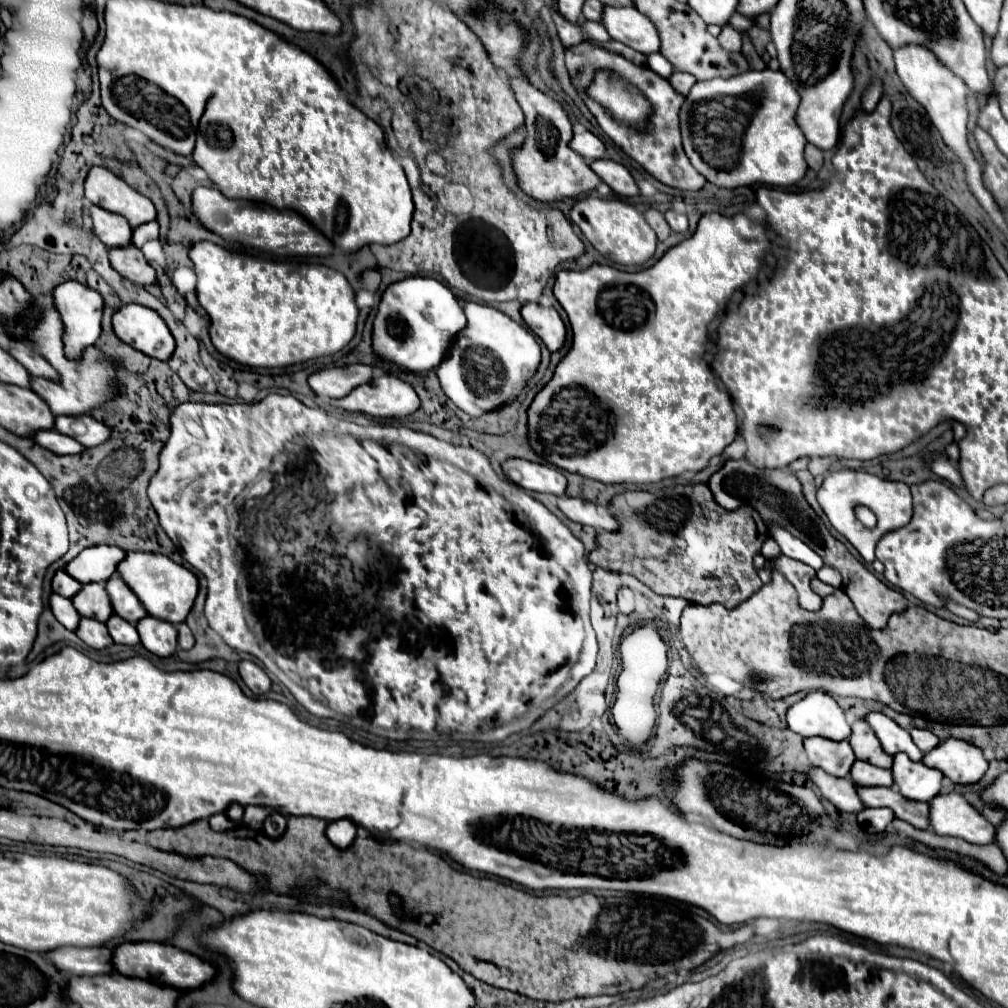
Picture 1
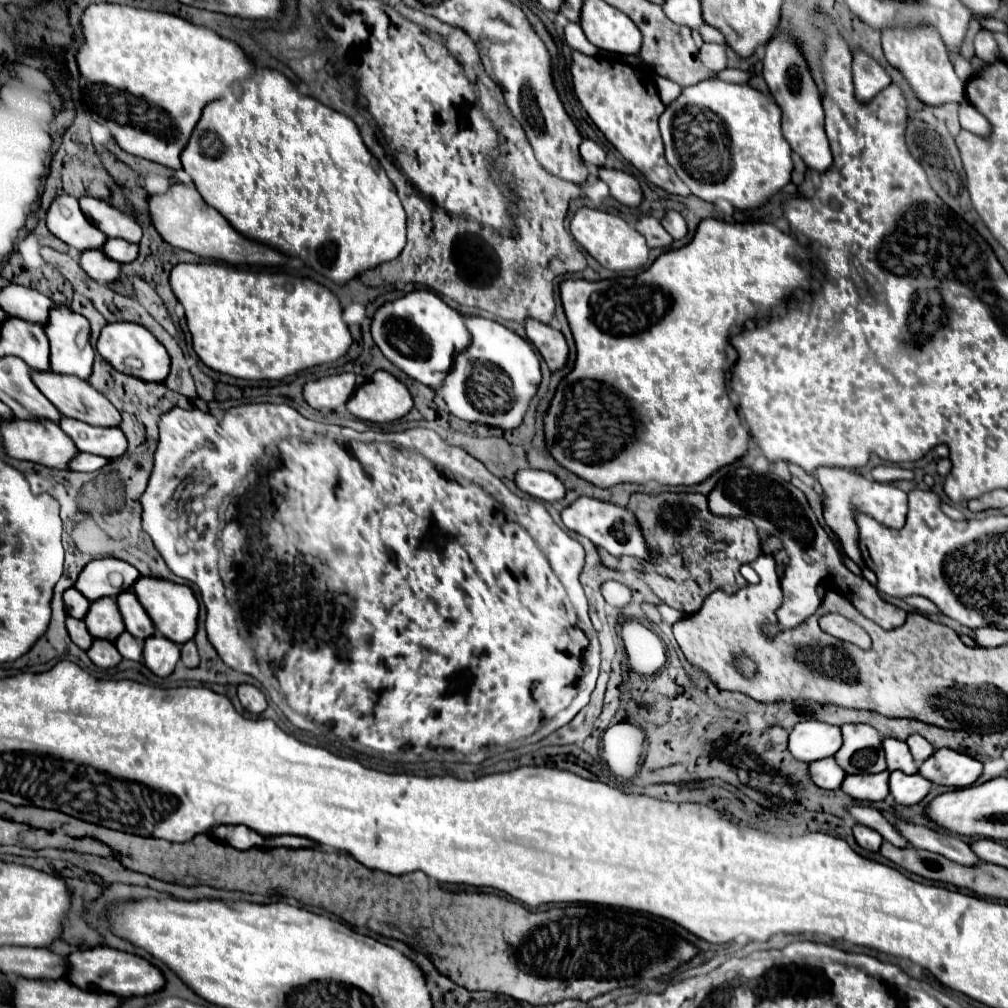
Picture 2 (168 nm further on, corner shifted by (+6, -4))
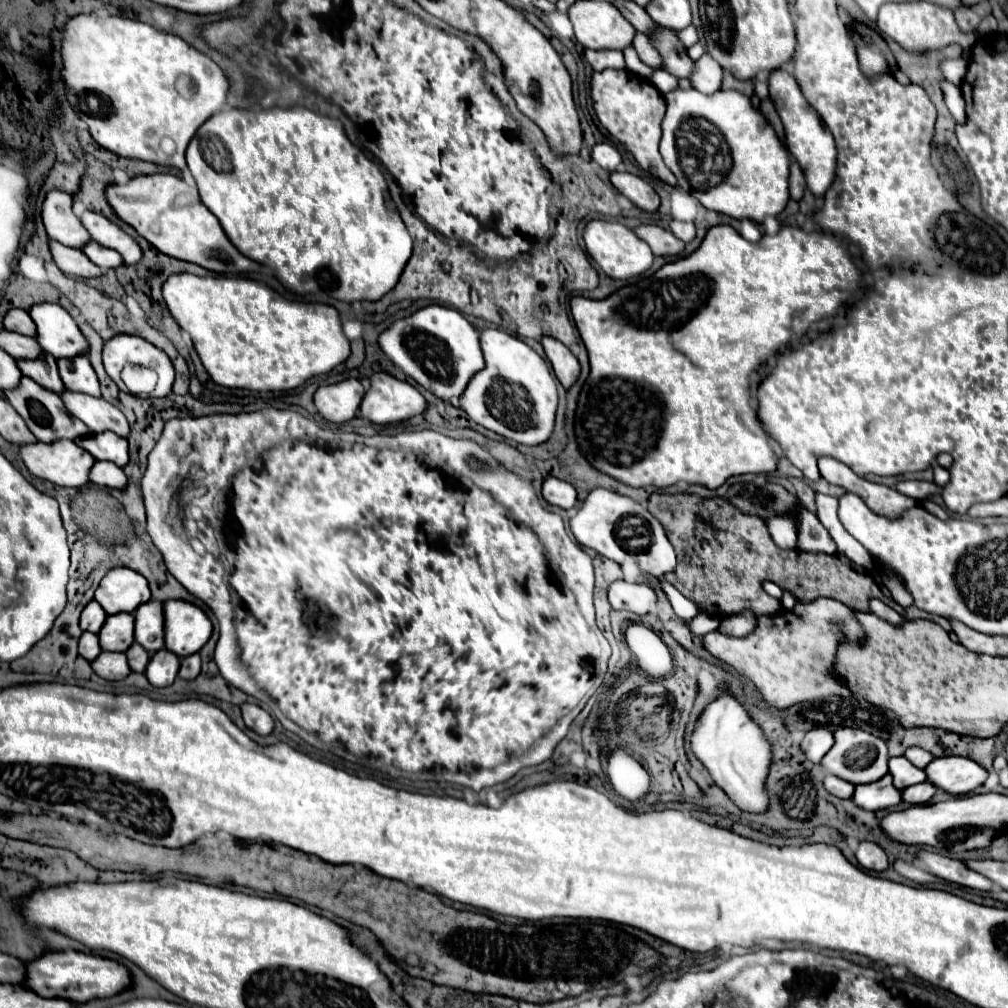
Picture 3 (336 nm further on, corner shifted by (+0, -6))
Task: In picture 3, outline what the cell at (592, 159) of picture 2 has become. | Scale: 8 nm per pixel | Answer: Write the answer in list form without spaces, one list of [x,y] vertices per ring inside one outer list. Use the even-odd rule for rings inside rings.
[[[609,143],[595,145],[591,157],[593,157],[595,163],[599,163],[603,169],[607,169],[611,173],[621,167],[621,155],[619,155],[619,151],[613,145],[609,145]]]

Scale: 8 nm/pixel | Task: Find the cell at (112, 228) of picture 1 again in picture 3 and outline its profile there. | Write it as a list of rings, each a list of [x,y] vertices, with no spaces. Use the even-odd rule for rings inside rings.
[[[49,191],[45,195],[41,219],[49,239],[55,239],[67,247],[81,249],[81,245],[91,239],[89,233],[85,233],[79,217],[73,213],[71,195],[63,191]]]

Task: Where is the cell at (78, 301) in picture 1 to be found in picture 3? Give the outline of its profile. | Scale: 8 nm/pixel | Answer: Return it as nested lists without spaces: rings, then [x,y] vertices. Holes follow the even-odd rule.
[[[73,357],[73,361],[57,361],[57,363],[59,363],[59,373],[61,373],[61,381],[65,383],[65,389],[101,397],[97,375],[89,365],[87,357]]]

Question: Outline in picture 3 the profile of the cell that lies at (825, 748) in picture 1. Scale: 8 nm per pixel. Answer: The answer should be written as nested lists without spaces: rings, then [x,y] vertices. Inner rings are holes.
[[[827,775],[825,777],[825,789],[839,797],[839,799],[851,799],[853,797],[853,791],[855,791],[855,785],[849,785],[847,781],[841,781],[839,777],[833,777],[833,775]]]

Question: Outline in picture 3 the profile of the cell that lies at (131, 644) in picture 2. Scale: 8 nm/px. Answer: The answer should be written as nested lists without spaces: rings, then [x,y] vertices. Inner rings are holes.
[[[133,643],[127,651],[125,651],[125,655],[127,655],[127,661],[129,661],[129,667],[131,667],[131,671],[137,671],[137,673],[143,673],[145,671],[145,667],[147,667],[147,663],[149,663],[149,653],[141,647],[141,645],[137,645],[137,643]]]

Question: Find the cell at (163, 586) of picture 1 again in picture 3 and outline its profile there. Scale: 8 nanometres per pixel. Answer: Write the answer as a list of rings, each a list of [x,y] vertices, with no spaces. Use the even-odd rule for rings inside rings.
[[[187,601],[165,603],[165,649],[177,657],[197,653],[211,637],[207,615]]]

